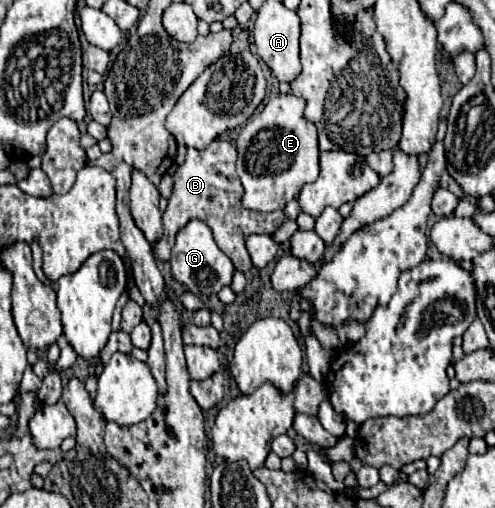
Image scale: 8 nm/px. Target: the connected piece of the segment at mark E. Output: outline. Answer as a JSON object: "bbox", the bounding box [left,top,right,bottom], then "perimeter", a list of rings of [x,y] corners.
{"bbox":[237,94,319,212],"perimeter":[[[275,94],[263,104],[259,114],[253,114],[237,136],[237,174],[243,182],[243,206],[259,212],[283,210],[293,200],[301,186],[319,176],[319,144],[317,128],[303,116],[305,100],[291,94]]]}

